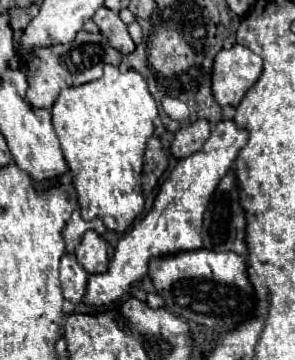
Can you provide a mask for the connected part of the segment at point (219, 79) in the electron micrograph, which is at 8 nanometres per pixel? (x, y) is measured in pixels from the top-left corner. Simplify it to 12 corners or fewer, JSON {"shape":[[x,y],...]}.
{"shape":[[246,46],[220,50],[212,92],[238,106],[262,74],[262,58]]}

